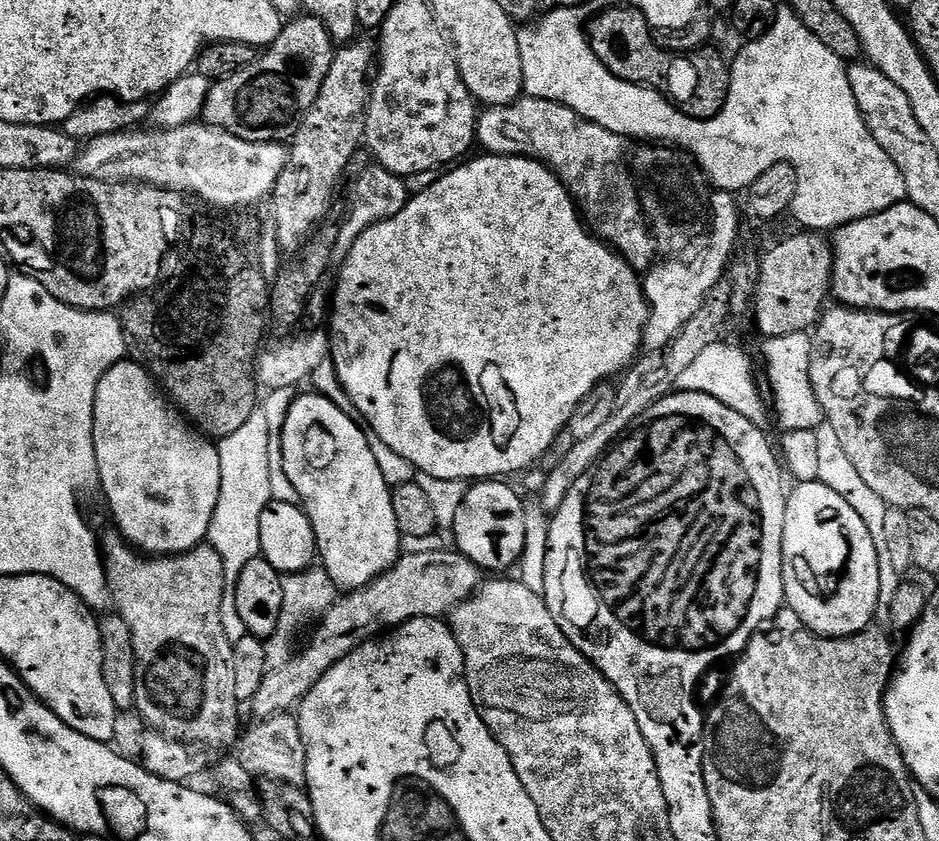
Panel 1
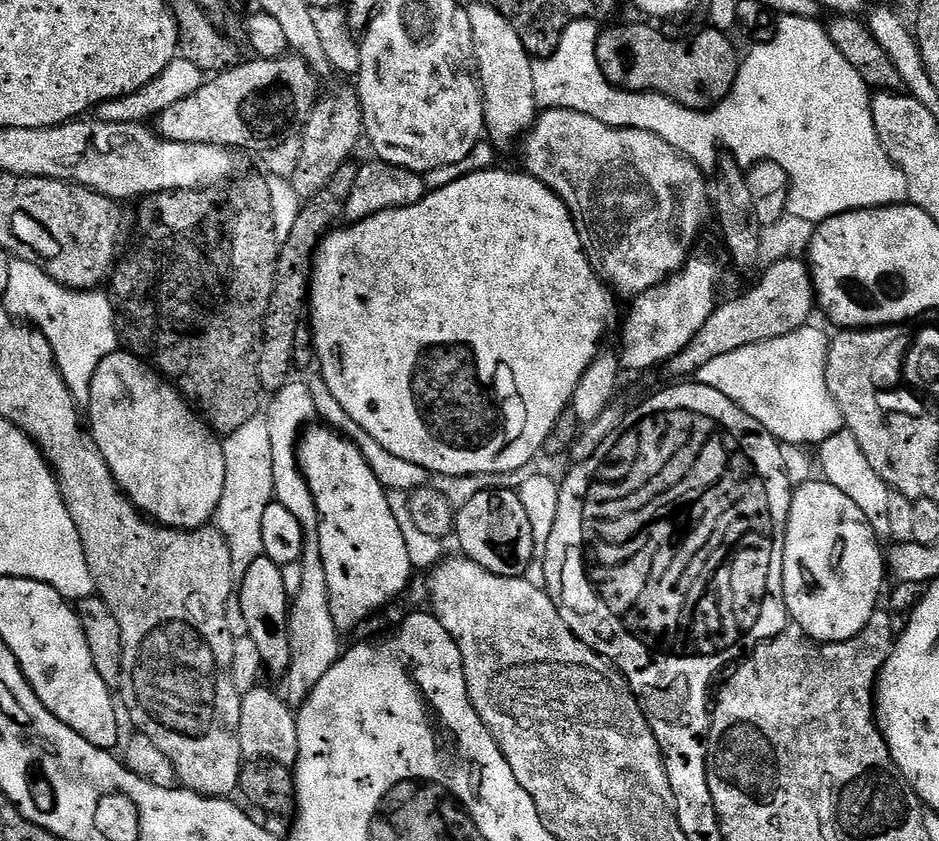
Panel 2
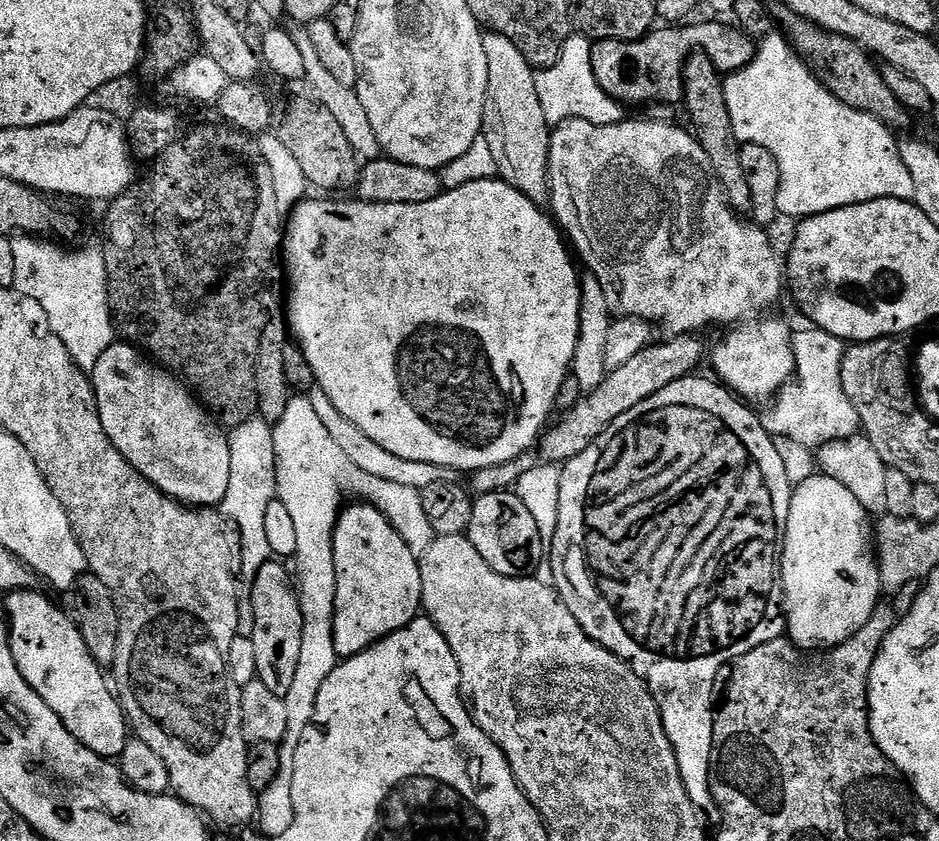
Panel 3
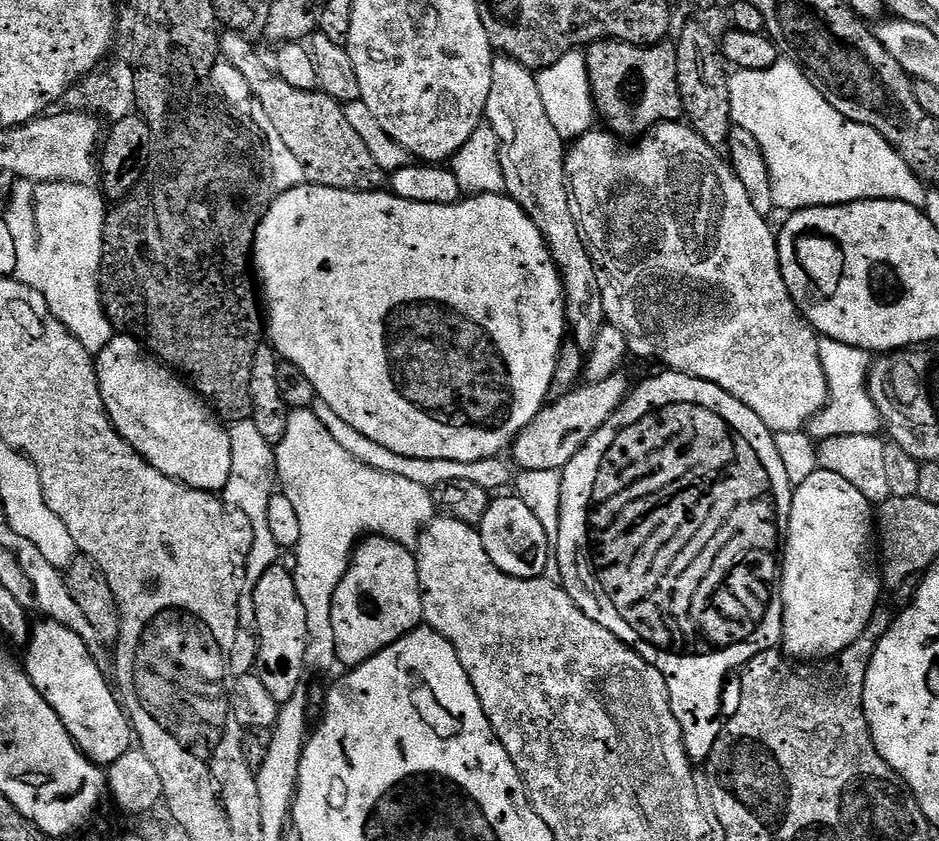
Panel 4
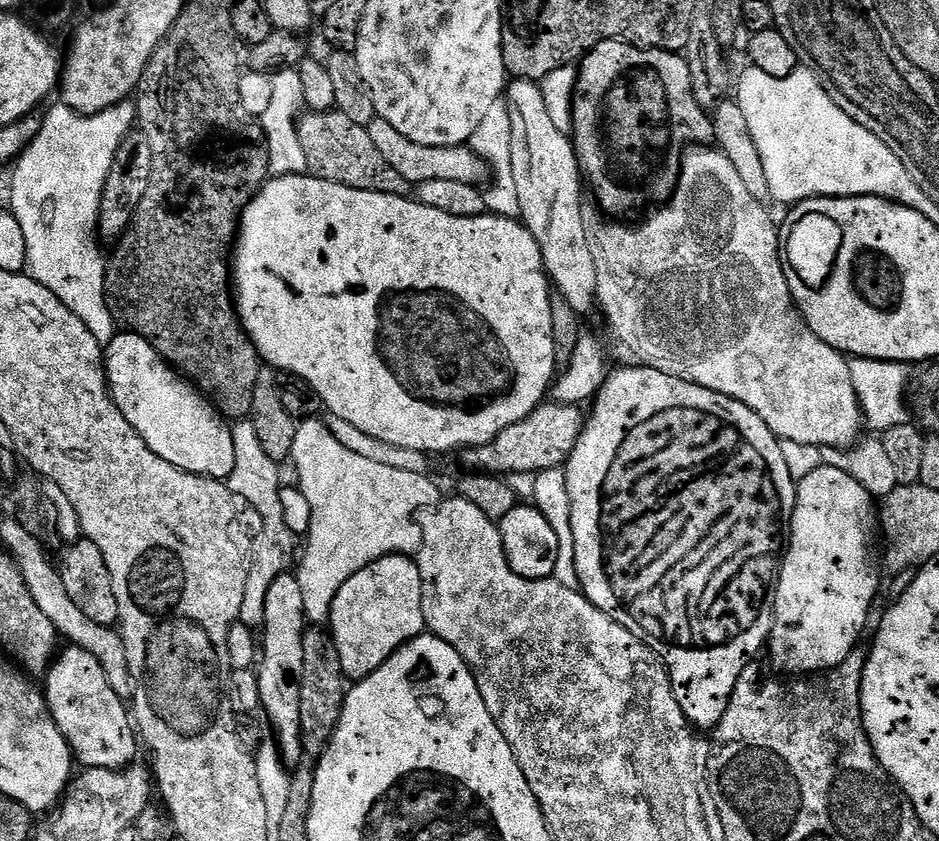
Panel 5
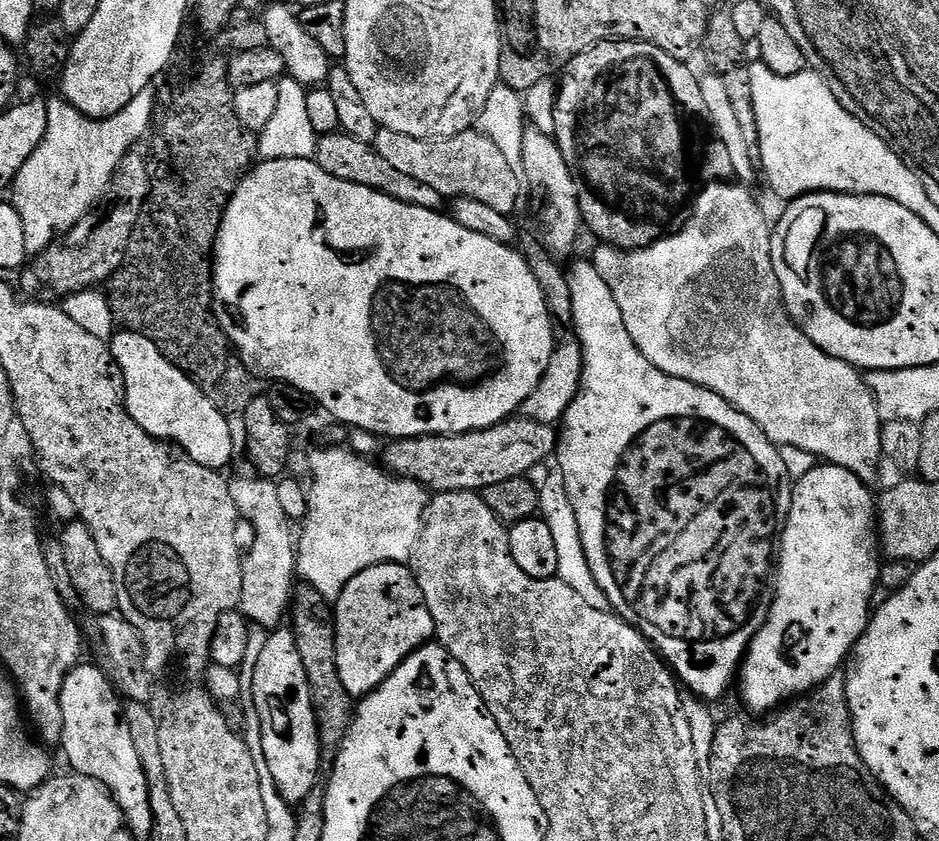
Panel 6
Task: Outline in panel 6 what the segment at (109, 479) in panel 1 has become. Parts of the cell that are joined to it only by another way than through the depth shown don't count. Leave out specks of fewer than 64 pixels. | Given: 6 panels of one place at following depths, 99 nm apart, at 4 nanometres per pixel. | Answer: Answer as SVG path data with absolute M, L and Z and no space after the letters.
M117 331L110 341L110 347L112 357L118 362L124 379L124 405L128 407L130 418L134 418L134 422L138 422L138 426L142 426L146 434L179 448L194 462L207 468L227 469L227 464L234 459L228 417L220 413L218 406L214 406L214 402L210 402L206 394L202 394L200 387L186 373L178 370L178 366L171 364L162 354L162 350L158 350L158 346L150 342L150 338L142 338L142 334Z

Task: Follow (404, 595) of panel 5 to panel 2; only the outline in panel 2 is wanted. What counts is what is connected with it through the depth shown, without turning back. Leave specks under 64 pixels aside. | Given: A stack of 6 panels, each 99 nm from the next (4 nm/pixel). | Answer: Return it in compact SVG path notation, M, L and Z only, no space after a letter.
M309 427L301 435L298 459L308 489L316 499L320 519L316 537L326 570L330 614L334 614L341 633L348 634L351 628L398 599L407 590L414 569L398 518L390 510L388 492L374 478L374 470L370 470L370 462L366 462L362 450L336 429L316 427Z

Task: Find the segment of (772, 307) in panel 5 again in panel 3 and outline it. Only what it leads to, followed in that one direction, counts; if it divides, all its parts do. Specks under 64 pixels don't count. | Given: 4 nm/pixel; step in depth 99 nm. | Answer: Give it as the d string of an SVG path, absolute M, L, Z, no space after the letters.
M625 118L622 122L610 126L594 126L594 122L585 120L567 120L552 132L550 142L550 158L548 159L548 191L550 193L550 212L557 225L566 233L575 255L582 261L591 275L602 282L602 290L606 290L606 298L613 310L620 316L637 316L639 320L657 322L664 320L664 328L669 337L685 334L703 333L703 328L711 324L740 324L716 349L711 349L710 364L716 367L715 375L737 397L745 401L764 400L775 397L780 389L793 379L796 371L796 354L792 348L794 339L793 329L788 329L784 320L776 316L764 316L780 300L780 291L786 288L786 268L782 263L782 256L776 253L772 240L765 229L755 222L749 222L732 211L724 196L723 186L715 176L714 168L710 164L705 150L699 144L695 135L676 124L667 124L664 120L632 120Z

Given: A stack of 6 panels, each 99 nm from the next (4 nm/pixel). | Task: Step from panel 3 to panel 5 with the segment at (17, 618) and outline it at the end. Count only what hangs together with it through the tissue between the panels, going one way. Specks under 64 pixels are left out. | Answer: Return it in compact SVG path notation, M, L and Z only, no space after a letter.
M68 646L53 659L46 673L46 699L58 730L66 737L72 755L84 768L123 770L137 759L138 732L125 701L110 686L98 658Z

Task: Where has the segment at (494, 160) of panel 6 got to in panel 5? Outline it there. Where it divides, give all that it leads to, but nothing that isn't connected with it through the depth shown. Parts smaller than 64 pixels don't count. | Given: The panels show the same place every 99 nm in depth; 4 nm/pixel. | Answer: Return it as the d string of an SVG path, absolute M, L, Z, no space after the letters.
M381 119L367 125L367 130L374 146L378 146L382 158L386 158L386 162L390 162L390 166L394 166L394 170L398 170L398 174L402 174L402 178L406 178L409 185L415 186L424 180L434 178L440 180L447 178L454 182L466 182L477 186L489 183L490 169L487 162L478 154L474 154L471 147L418 146L418 142L410 142L410 138L402 138L402 134L398 134L398 130L390 126L390 122Z

